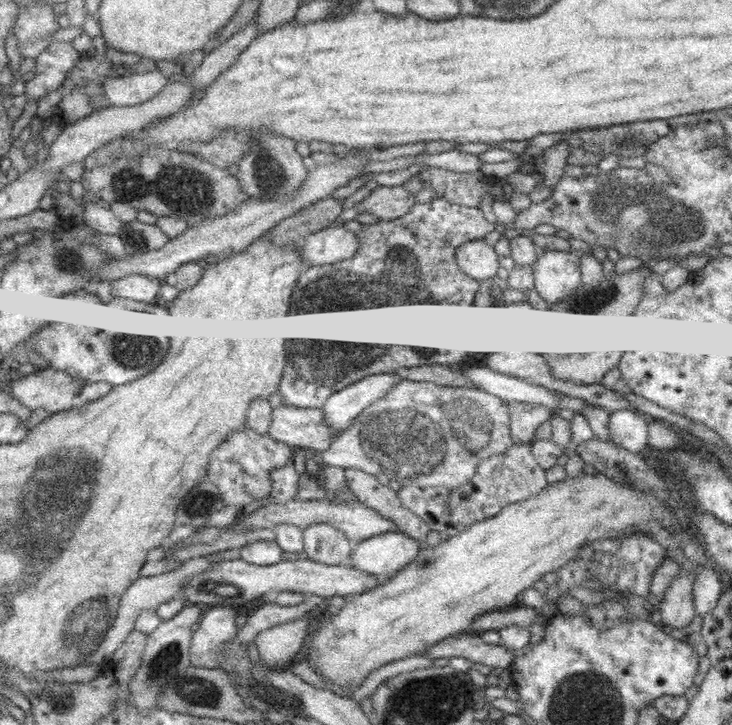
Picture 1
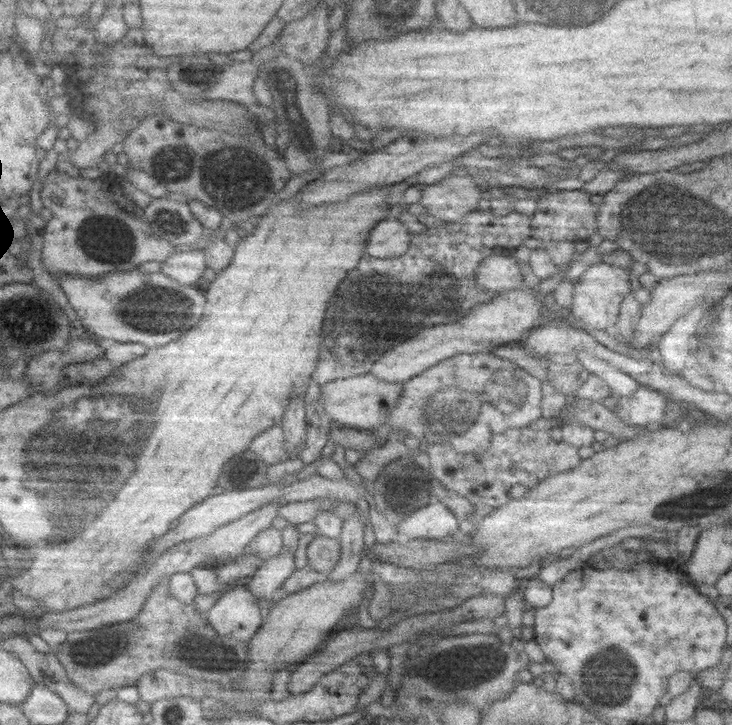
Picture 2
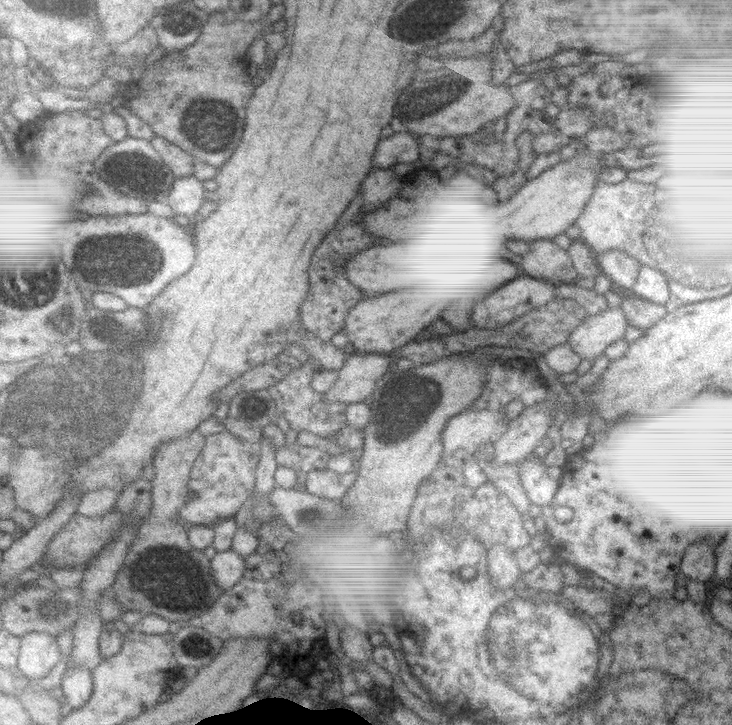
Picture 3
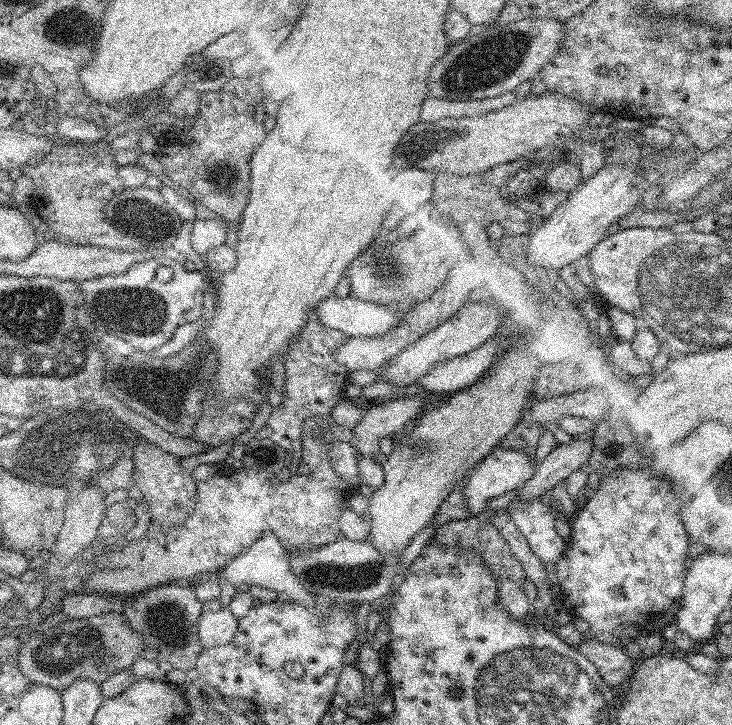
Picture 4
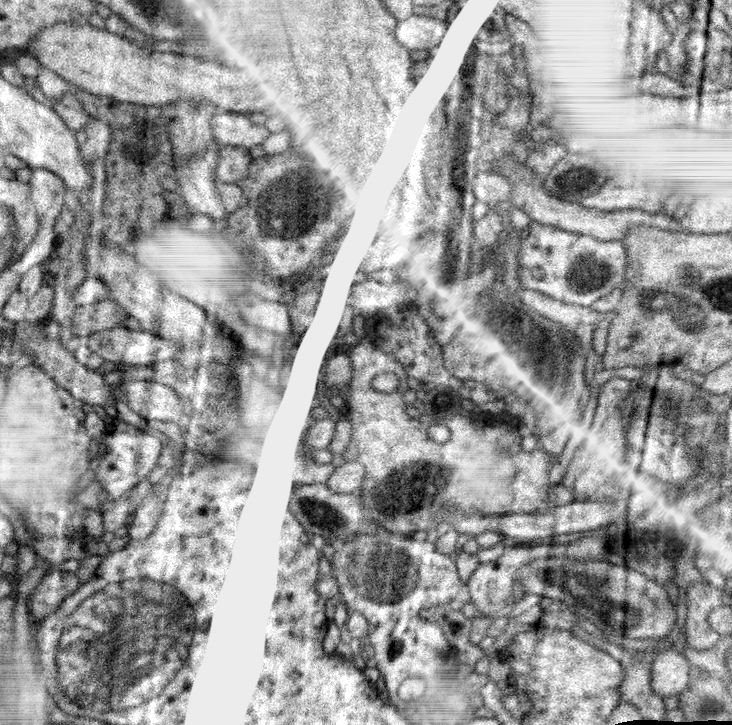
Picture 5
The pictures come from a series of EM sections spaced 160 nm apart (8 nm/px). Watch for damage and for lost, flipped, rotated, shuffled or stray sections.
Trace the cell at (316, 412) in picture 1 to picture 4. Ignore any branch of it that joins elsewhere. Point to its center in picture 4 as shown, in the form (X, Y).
(475, 322)

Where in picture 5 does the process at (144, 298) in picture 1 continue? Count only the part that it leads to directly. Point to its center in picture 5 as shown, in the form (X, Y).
(490, 189)

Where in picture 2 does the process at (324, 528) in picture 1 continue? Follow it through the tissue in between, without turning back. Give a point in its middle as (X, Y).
(351, 542)

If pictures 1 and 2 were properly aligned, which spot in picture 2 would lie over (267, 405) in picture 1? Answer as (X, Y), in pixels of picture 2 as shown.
(305, 377)

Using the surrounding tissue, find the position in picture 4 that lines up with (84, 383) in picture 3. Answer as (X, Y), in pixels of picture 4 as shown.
(92, 430)

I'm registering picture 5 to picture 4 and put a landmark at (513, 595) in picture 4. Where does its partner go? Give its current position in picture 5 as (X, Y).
(154, 530)

